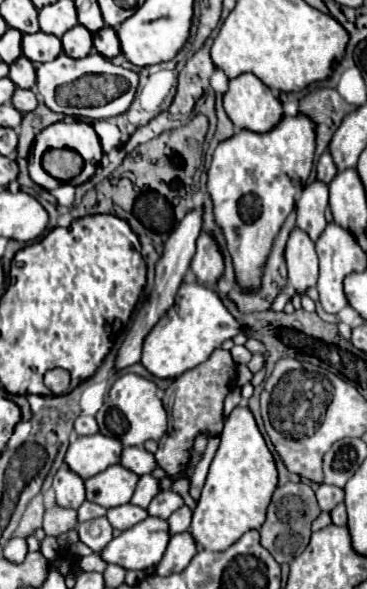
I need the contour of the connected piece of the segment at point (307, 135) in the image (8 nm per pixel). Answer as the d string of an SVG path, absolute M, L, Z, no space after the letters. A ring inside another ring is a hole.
M296 114L282 116L282 120L264 134L238 130L234 138L220 142L214 150L208 170L208 192L214 202L216 222L232 254L238 282L246 288L258 288L260 284L262 266L270 254L272 242L294 210L296 196L310 176L314 148L314 120L306 114Z

